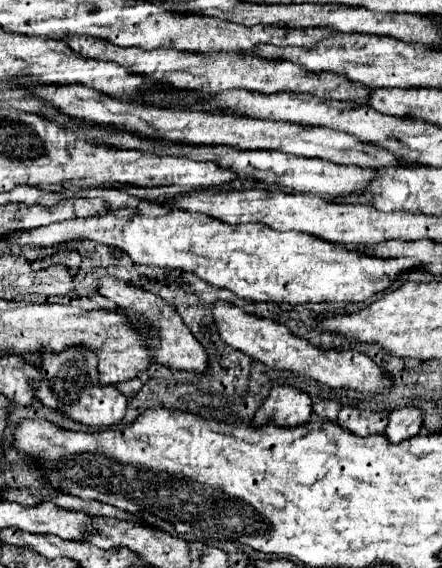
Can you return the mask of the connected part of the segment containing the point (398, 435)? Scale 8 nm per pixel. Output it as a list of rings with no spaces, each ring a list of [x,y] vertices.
[[[401,406],[395,408],[389,416],[389,426],[385,428],[385,436],[389,442],[399,444],[411,436],[417,436],[423,428],[423,410],[415,406]]]

